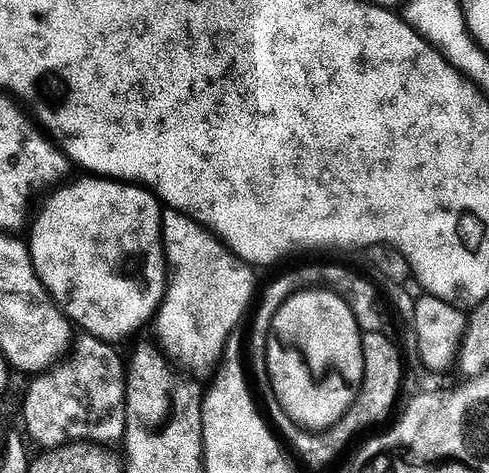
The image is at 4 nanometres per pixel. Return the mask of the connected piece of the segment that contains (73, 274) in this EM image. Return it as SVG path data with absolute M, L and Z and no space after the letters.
M75 179L67 183L45 201L47 204L43 206L38 221L37 216L33 221L34 229L33 224L29 229L30 257L51 300L65 312L71 324L98 340L119 342L140 331L149 320L151 323L166 299L168 265L166 246L162 243L164 208L149 188L120 180L82 179L86 180Z

